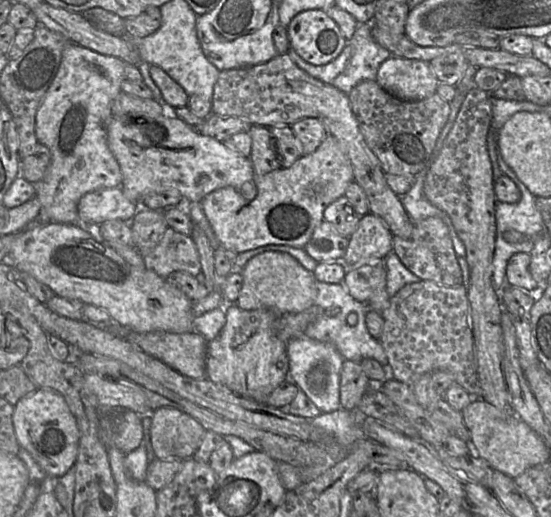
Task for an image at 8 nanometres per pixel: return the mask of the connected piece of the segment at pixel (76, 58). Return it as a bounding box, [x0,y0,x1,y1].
[34,42,127,225]

